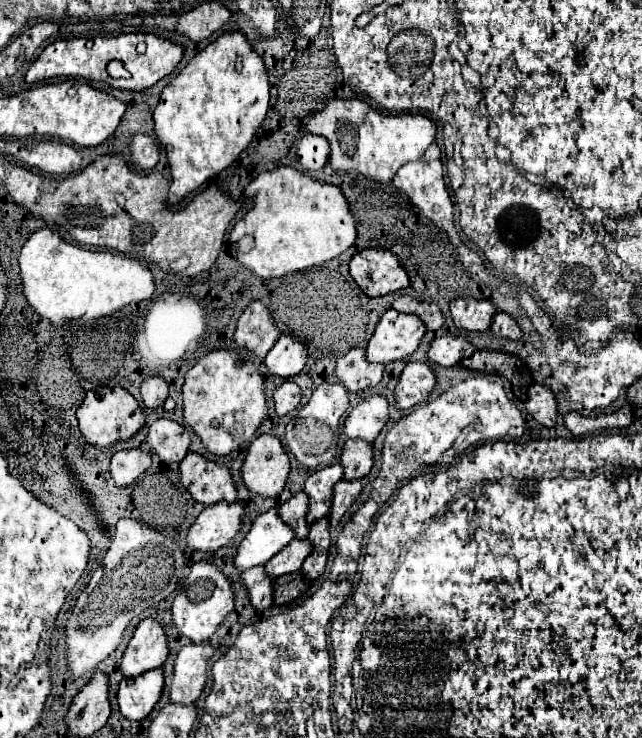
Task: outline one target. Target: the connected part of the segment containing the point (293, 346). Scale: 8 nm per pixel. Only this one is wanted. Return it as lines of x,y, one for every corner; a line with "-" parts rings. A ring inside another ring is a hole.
281,335
271,353
265,357
267,369
277,377
293,377
307,363
307,347
293,335

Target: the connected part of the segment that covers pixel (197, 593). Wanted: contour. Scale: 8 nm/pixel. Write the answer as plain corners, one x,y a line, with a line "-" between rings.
199,561
191,567
191,573
187,577
187,589
181,589
179,595
175,597
171,615
181,635
189,637
193,643
201,643
217,631
217,627
233,611
233,607
235,607
235,595
233,595
231,579
225,577
215,565
207,561

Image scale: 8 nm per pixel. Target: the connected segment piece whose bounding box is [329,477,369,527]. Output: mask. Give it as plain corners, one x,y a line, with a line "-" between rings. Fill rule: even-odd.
363,477
359,481
339,481
335,485
335,493
333,493
333,507
331,507
331,527
337,527
341,517
349,511
349,507
353,505
353,501
359,497
359,493
363,491
365,483
369,479

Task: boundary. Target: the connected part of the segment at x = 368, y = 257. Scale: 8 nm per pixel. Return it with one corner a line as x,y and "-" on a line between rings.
385,249
359,251
349,265
351,277
371,297
389,295
411,285
399,257

